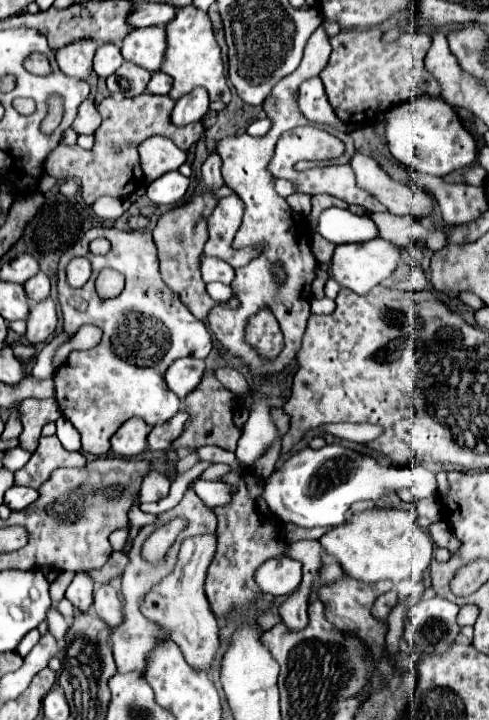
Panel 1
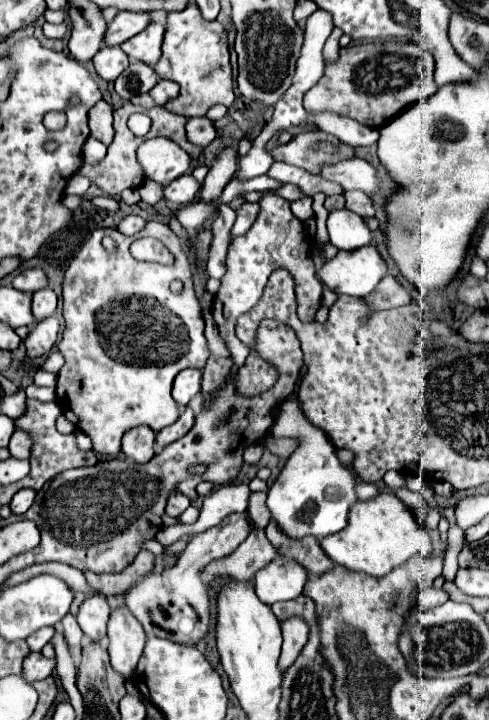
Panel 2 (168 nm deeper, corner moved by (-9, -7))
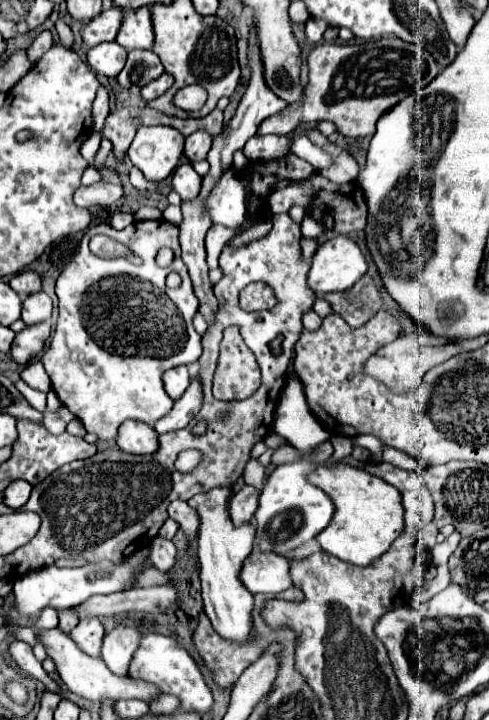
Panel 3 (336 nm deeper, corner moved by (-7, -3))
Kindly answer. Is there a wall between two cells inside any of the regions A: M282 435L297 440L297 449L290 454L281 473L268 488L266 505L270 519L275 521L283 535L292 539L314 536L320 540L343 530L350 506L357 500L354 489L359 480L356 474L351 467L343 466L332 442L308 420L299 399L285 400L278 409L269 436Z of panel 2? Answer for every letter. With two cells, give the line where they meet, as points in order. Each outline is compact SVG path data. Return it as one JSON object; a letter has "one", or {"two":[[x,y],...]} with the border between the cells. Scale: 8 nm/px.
{"A":"one"}

